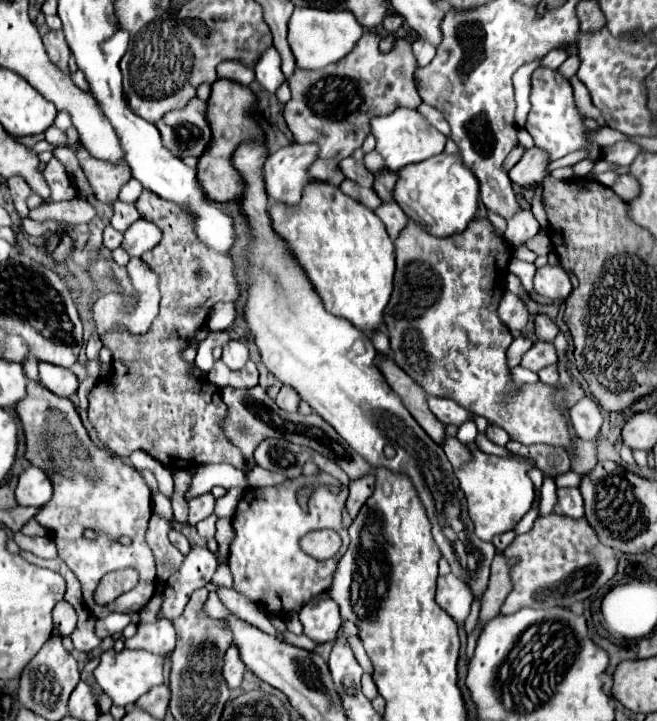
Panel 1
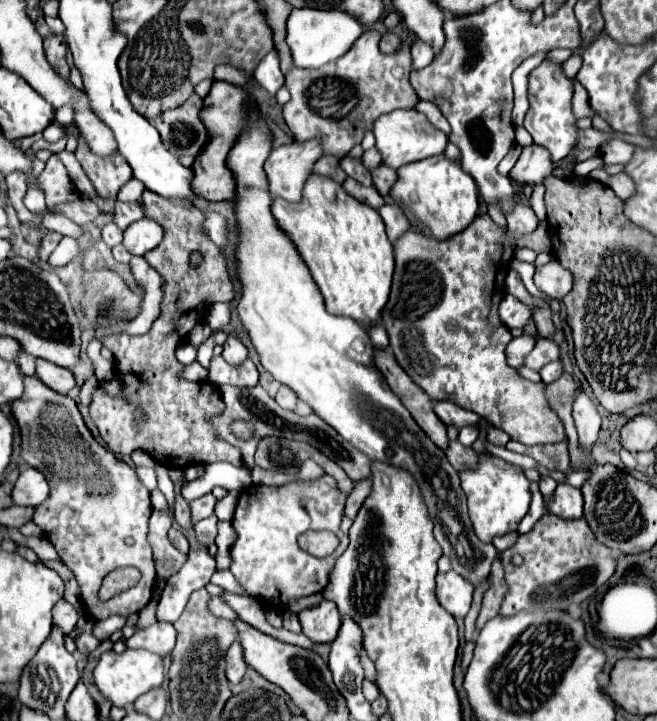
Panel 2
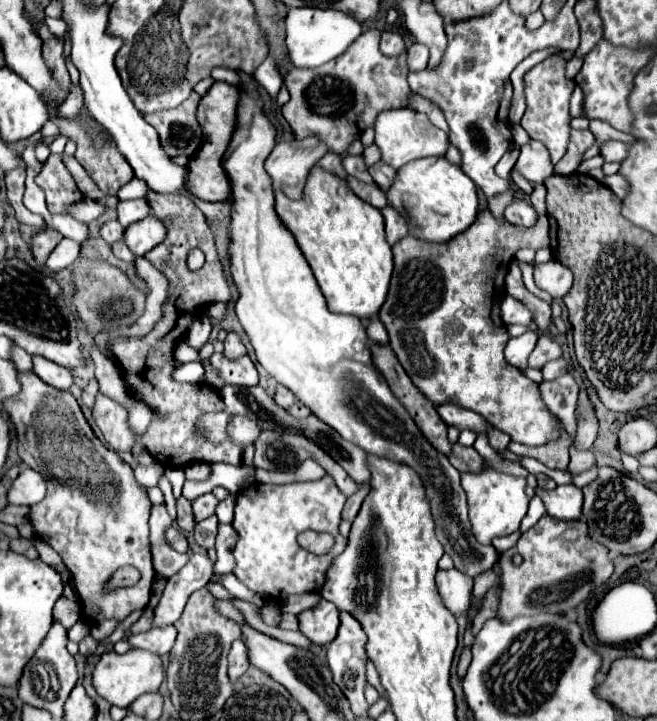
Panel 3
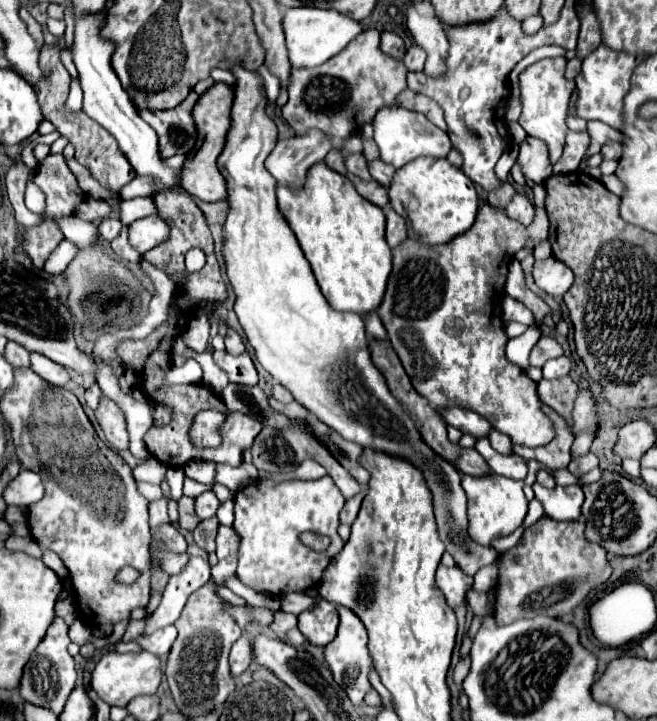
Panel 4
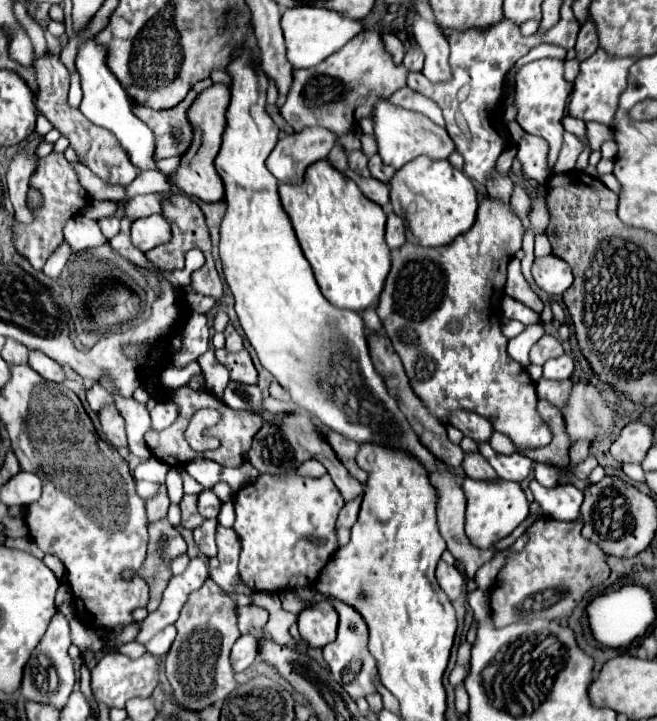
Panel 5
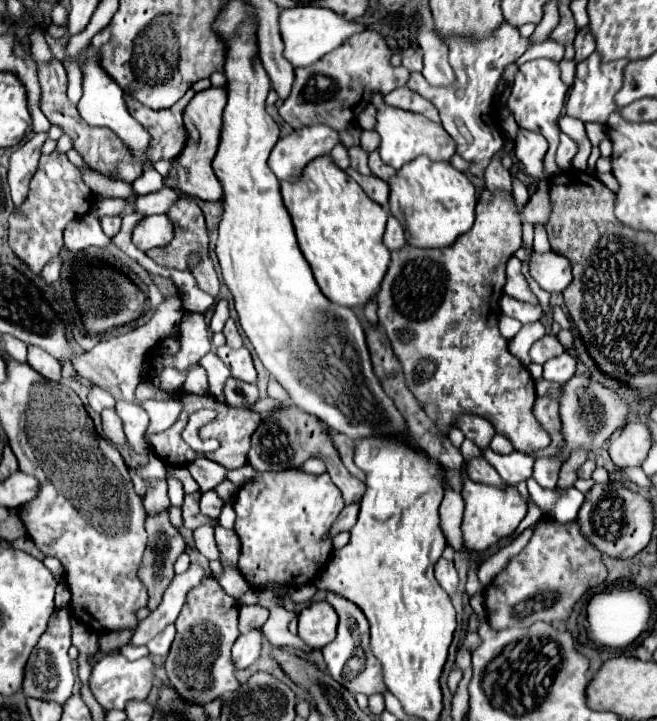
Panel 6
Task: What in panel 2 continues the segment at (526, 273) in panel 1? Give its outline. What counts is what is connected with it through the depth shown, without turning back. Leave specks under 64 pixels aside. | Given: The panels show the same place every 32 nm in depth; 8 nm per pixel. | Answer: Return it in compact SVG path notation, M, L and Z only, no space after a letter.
M514 260L514 262L512 262L512 268L514 268L514 270L518 270L518 274L520 274L520 278L522 278L524 286L528 288L528 292L530 292L532 296L536 296L536 298L548 298L548 296L546 296L546 294L542 294L542 292L534 286L534 282L532 282L532 276L534 276L534 264L526 264L526 262Z

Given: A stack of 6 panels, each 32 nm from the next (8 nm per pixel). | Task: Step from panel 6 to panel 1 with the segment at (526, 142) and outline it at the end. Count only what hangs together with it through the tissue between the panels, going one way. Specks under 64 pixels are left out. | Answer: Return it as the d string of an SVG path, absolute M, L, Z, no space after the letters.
M536 146L526 148L524 156L508 172L508 176L520 188L540 184L544 180L544 176L548 176L548 154L544 150L540 150L540 148L536 148Z

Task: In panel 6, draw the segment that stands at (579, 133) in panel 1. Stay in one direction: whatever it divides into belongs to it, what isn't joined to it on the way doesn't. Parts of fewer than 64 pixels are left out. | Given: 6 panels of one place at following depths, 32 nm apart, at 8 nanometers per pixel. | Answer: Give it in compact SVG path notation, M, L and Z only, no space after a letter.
M538 58L532 62L526 62L518 68L516 78L514 78L514 86L512 86L512 94L508 98L508 108L512 110L518 126L528 128L528 130L536 130L540 132L550 148L544 156L544 174L556 176L558 174L558 164L554 160L556 148L558 148L558 138L560 138L560 128L558 128L558 118L562 114L562 108L566 104L566 94L568 94L568 86L560 80L560 72L558 72L558 62L548 60L548 58Z

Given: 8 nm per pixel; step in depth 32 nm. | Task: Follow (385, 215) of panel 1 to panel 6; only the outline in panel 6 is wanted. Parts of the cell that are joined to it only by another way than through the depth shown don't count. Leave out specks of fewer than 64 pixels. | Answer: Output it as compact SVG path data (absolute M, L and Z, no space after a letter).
M390 216L388 224L386 224L386 232L384 232L384 246L392 252L392 250L400 250L404 244L406 244L404 228L400 226L400 222L394 216Z

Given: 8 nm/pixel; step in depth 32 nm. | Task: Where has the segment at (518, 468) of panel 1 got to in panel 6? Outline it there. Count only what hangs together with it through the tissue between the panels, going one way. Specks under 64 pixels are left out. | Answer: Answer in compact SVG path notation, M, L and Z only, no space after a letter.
M466 480L462 486L462 498L464 498L464 516L462 516L462 540L468 550L484 552L492 542L510 536L522 518L526 516L528 504L520 498L514 486L506 486L506 490L494 488L494 486L484 486L484 484L474 484L472 480Z

